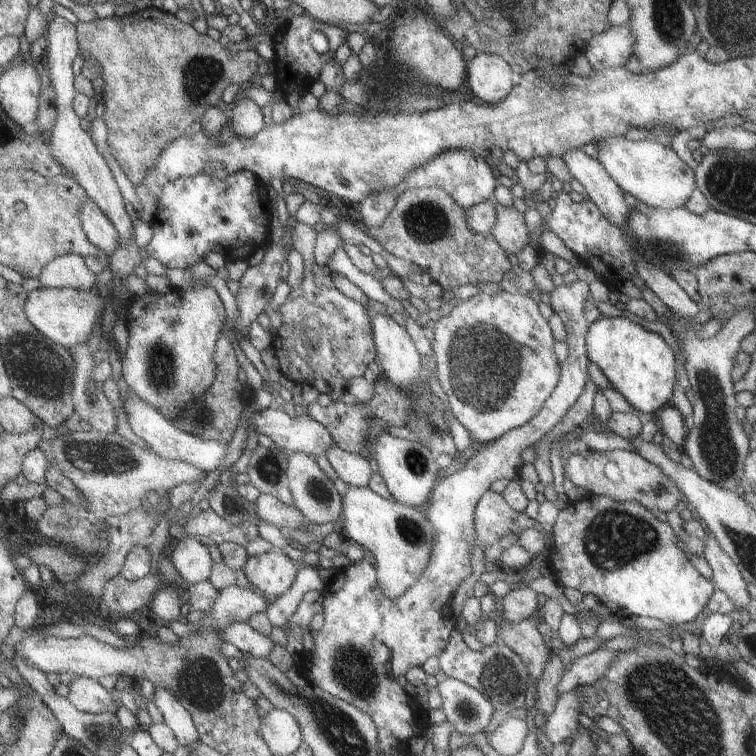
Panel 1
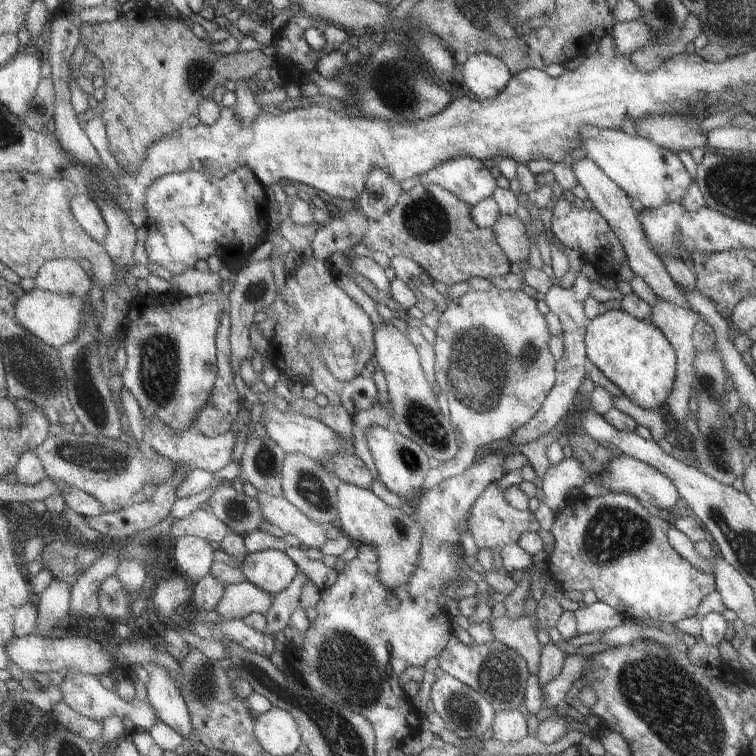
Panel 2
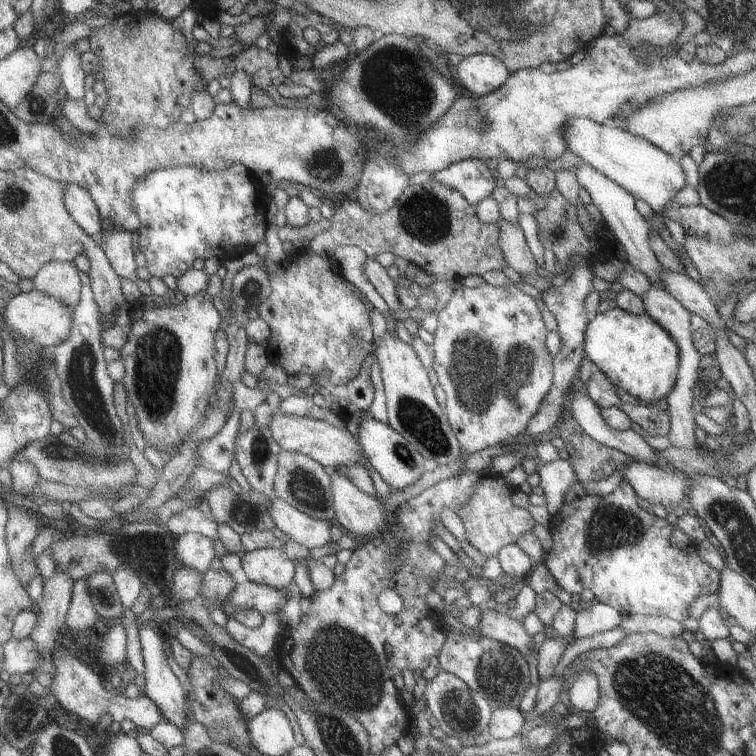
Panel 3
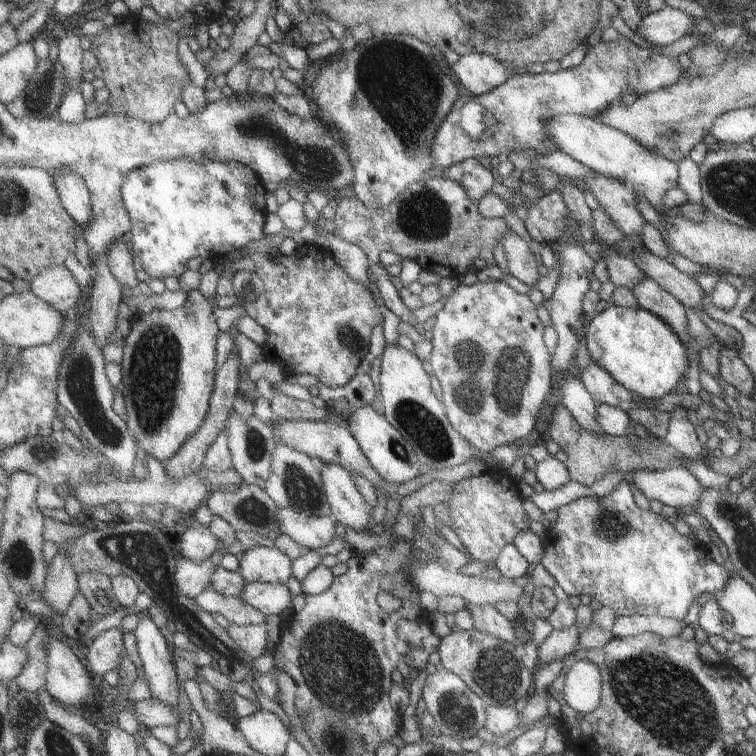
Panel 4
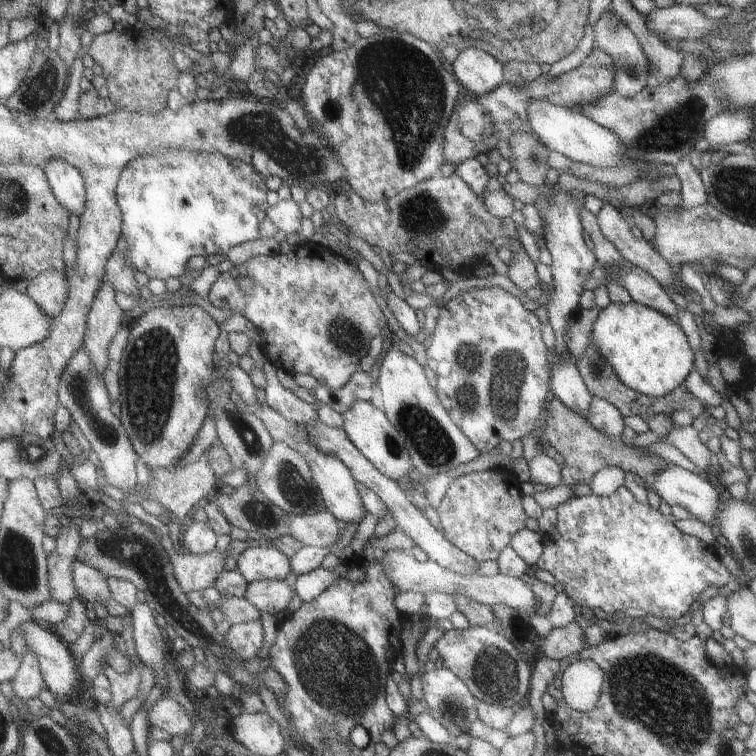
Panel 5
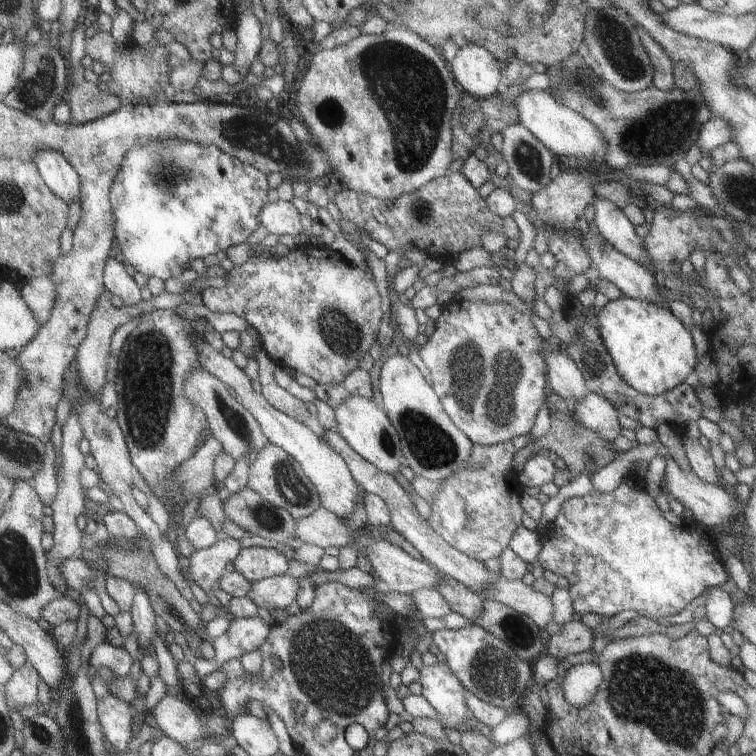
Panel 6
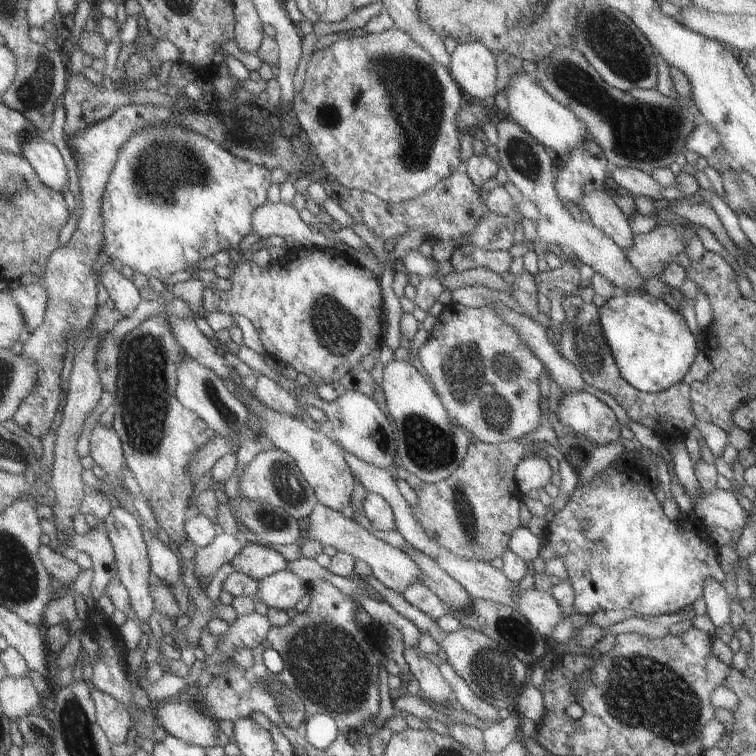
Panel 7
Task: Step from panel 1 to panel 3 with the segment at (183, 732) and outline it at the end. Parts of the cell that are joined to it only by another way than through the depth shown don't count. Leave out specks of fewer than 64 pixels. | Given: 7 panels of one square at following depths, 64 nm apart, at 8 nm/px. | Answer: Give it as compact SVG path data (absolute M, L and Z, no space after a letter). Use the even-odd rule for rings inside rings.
M139 627L138 634L140 636L140 650L144 661L145 694L161 708L163 720L179 726L182 730L182 727L185 727L187 715L188 717L190 715L185 707L188 704L188 695L181 682L179 682L179 678L175 676L175 672L171 670L167 652L165 652L165 642L163 642L161 634L155 628Z

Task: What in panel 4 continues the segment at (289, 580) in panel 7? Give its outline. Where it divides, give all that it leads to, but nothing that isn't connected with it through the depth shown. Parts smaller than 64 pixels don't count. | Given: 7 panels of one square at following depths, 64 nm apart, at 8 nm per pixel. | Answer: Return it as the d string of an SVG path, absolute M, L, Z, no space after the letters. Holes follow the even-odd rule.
M261 581L244 582L241 594L243 604L257 609L264 616L279 615L290 605L291 595L285 584L267 584Z

